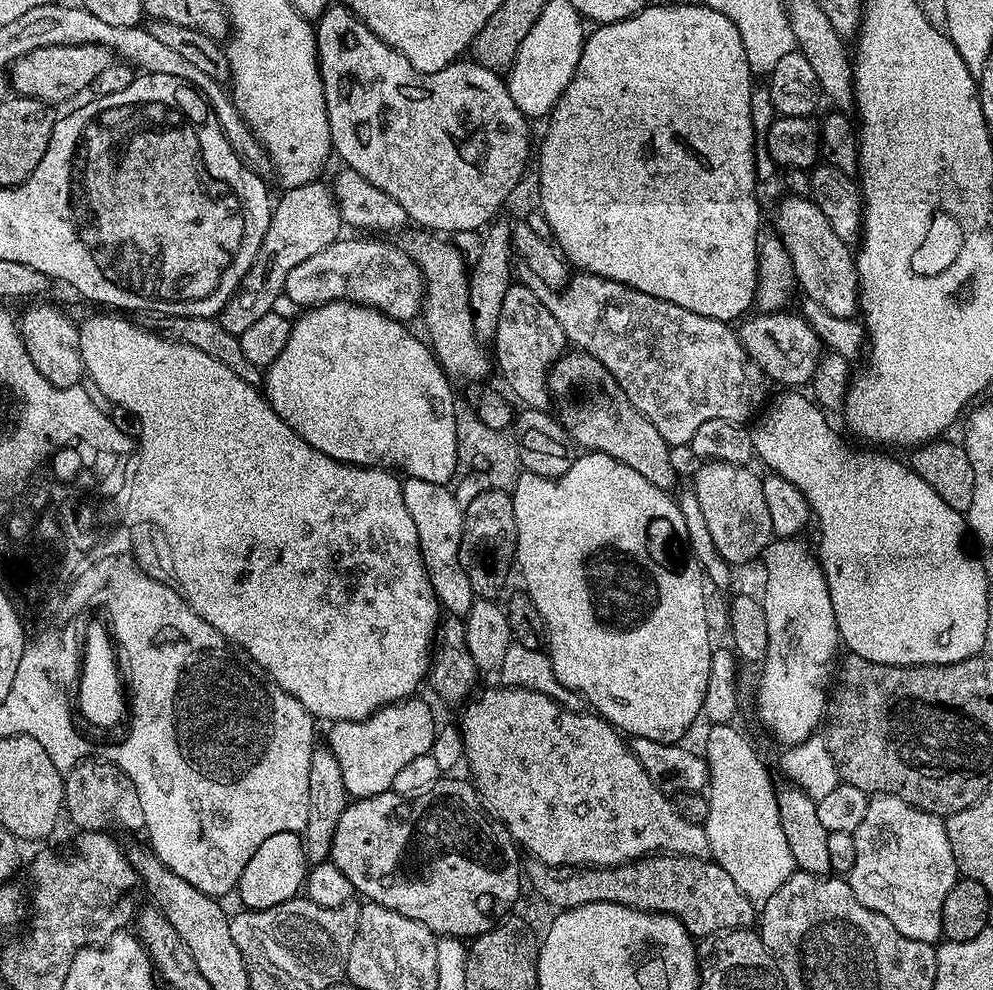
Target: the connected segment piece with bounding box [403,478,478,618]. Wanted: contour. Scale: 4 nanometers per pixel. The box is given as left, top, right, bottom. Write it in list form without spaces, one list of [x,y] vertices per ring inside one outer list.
[[[408,478],[403,481],[403,486],[406,510],[410,510],[410,518],[414,518],[414,526],[418,530],[420,553],[436,594],[436,601],[445,613],[463,618],[478,597],[470,586],[470,578],[460,561],[460,543],[464,533],[461,501],[456,501],[451,487],[442,484]]]

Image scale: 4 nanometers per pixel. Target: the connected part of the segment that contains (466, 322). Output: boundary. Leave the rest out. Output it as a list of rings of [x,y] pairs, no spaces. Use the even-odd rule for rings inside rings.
[[[412,230],[403,233],[404,241],[402,247],[411,260],[420,267],[420,273],[424,276],[424,306],[422,309],[422,321],[424,328],[428,331],[426,335],[427,343],[430,345],[436,359],[444,367],[444,371],[449,377],[460,380],[484,380],[488,376],[488,371],[493,371],[494,364],[490,359],[485,345],[476,337],[474,322],[472,321],[472,311],[470,310],[470,298],[468,297],[468,278],[470,275],[469,265],[464,265],[464,256],[452,244],[447,244],[447,239],[433,234],[427,230]]]

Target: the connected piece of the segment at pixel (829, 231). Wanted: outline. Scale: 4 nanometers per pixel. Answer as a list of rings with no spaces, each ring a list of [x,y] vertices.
[[[789,194],[784,198],[776,208],[776,228],[790,254],[799,291],[838,318],[855,317],[860,302],[860,278],[856,275],[853,249],[834,234],[834,226],[830,226],[826,214],[818,210],[811,198]]]

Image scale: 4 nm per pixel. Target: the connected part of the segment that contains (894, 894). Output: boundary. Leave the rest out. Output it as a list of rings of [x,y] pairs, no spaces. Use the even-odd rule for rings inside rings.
[[[873,795],[866,806],[866,818],[858,830],[852,833],[854,838],[854,866],[846,874],[848,884],[854,890],[858,902],[886,918],[898,934],[914,938],[918,942],[935,945],[943,937],[942,902],[946,894],[955,886],[958,879],[954,850],[950,850],[950,838],[945,821],[933,812],[924,812],[920,808],[902,802],[897,796]]]

